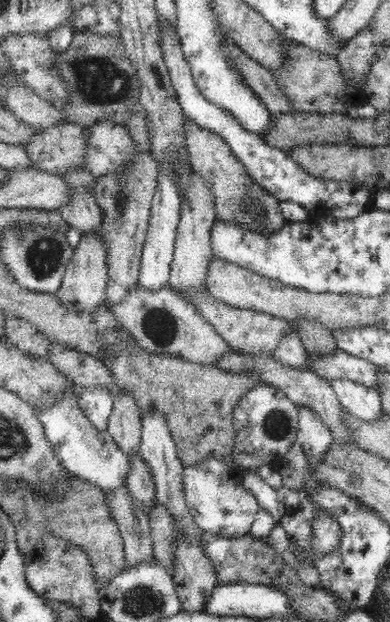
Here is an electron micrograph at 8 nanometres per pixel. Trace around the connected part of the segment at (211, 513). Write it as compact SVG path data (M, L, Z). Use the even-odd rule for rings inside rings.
M205 459L184 467L183 487L189 512L202 533L212 532L226 540L250 534L255 515L261 509L257 498L241 485L240 474L233 465Z

